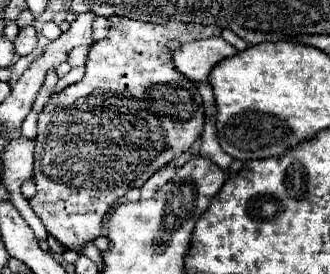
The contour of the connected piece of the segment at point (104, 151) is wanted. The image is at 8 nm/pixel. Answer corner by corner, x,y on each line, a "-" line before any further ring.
112,16
108,36
92,44
86,60
86,74
78,84
54,94
38,118
38,136
34,152
36,196
30,208
58,242
70,250
92,242
102,232
102,218
108,208
130,188
140,188
156,170
184,154
204,130
204,104
196,86
186,80
172,62
166,42
176,38
182,44
190,40
220,36
220,26
198,26
180,21
165,24
136,22
126,16

